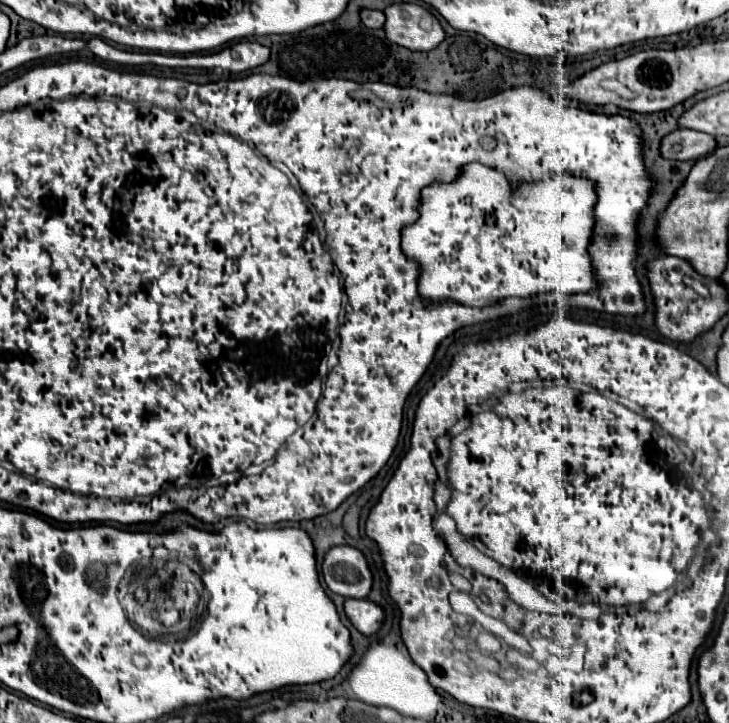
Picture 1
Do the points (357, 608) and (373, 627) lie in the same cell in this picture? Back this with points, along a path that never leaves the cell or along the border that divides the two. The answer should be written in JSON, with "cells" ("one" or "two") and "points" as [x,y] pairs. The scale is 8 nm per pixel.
{"cells":"one","points":[[360,622]]}

